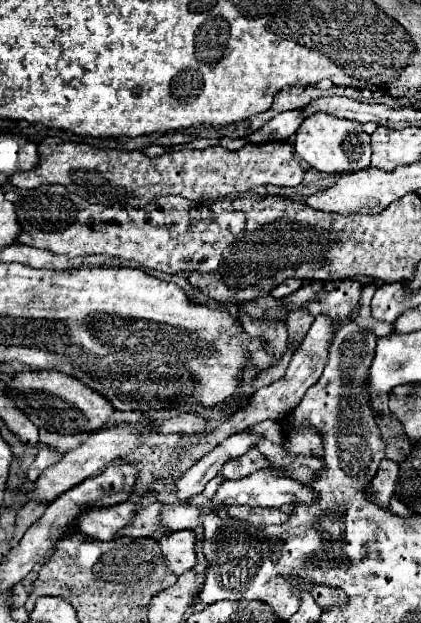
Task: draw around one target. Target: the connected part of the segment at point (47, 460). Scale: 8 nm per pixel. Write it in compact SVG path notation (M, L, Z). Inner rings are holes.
M41 447L39 449L39 453L37 453L37 457L35 457L35 461L33 461L33 465L29 467L29 473L27 473L27 479L29 481L37 481L39 479L39 475L47 469L47 467L51 467L53 465L53 461L61 461L63 459L63 455L65 453L61 453L61 451L57 451L57 449L53 449L53 447Z

